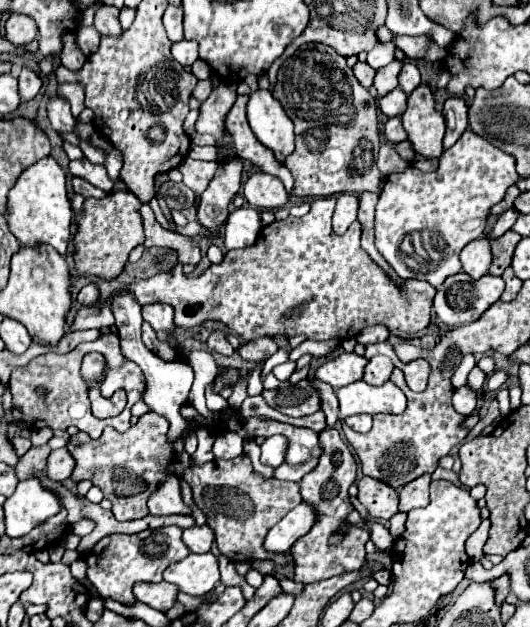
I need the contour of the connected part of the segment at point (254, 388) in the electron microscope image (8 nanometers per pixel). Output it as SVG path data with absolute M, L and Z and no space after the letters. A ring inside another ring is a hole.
M257 364L257 368L255 368L255 370L251 372L251 376L249 376L249 384L247 384L247 394L249 394L249 396L257 396L257 394L261 394L261 390L263 390L263 384L261 384L259 374L261 374L261 364Z

